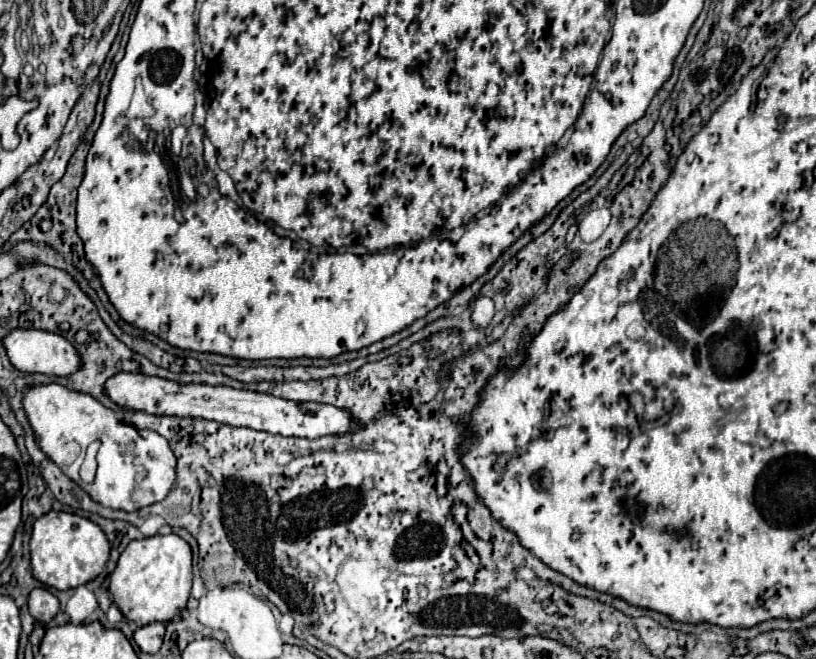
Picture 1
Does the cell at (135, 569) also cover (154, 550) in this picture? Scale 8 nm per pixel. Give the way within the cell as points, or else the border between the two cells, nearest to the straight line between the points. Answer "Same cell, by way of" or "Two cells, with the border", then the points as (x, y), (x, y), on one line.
Same cell, by way of (145, 560)

